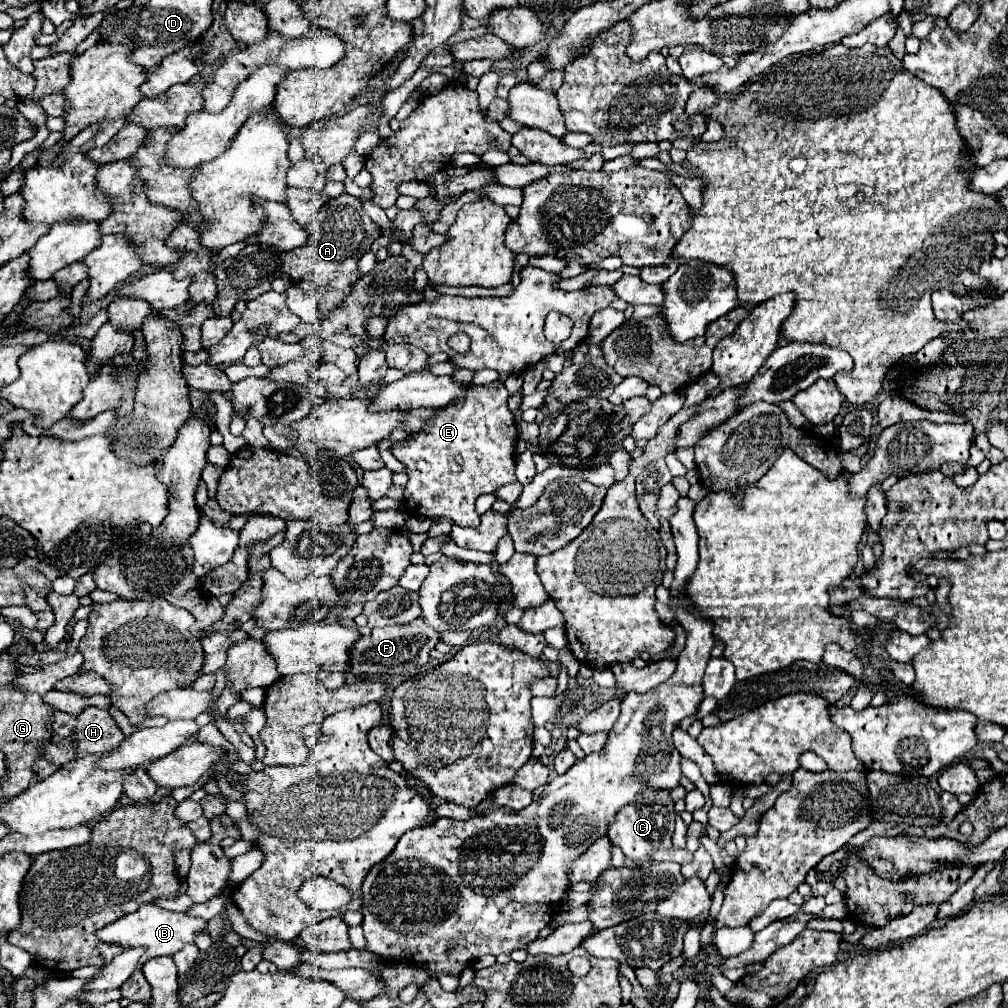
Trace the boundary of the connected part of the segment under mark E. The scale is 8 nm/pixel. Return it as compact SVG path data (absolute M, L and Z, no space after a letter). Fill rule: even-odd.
M500 380L486 386L472 386L458 400L450 402L444 408L438 408L420 432L410 434L406 440L392 446L392 454L406 466L408 484L404 486L404 502L412 516L446 516L458 526L480 526L480 516L474 510L476 498L480 494L494 492L504 484L516 482L514 452L518 430L514 424L514 416L508 410L508 396L510 394Z

